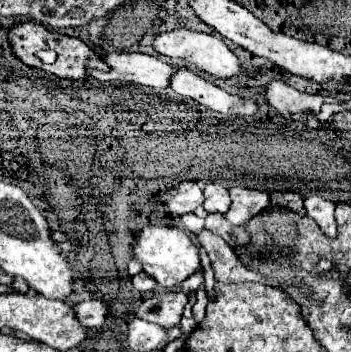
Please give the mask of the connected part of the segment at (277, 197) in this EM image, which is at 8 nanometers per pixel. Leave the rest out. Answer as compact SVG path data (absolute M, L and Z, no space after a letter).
M284 191L284 193L270 193L270 205L274 207L284 207L284 209L290 209L298 215L304 213L304 207L302 207L302 197L298 193L292 193L292 191Z

